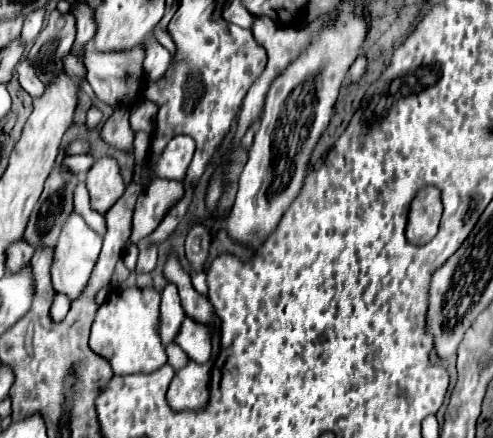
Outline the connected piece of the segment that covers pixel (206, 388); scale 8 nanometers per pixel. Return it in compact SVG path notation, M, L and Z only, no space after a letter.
M190 361L174 375L166 393L172 410L200 411L208 405L206 401L210 401L210 369L212 361L202 365Z

